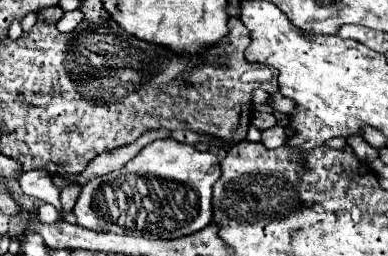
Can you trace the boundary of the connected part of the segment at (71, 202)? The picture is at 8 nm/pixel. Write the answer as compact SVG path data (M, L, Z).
M65 187L65 191L61 191L61 211L63 213L71 213L73 207L75 207L75 201L77 201L77 195L79 195L79 187Z

